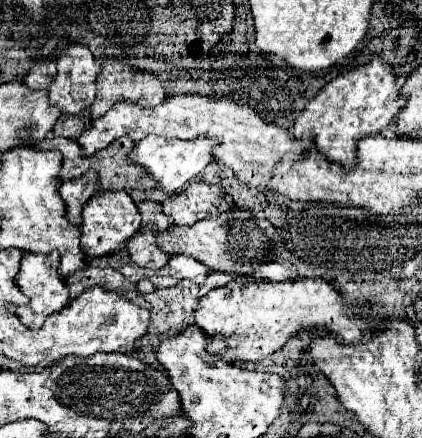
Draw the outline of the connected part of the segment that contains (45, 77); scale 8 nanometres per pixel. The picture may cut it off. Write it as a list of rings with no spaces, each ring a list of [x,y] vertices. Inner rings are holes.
[[[42,60],[42,62],[34,64],[28,70],[24,82],[26,82],[28,88],[42,90],[42,88],[48,88],[52,84],[54,76],[56,76],[56,64],[54,64],[54,60]]]

